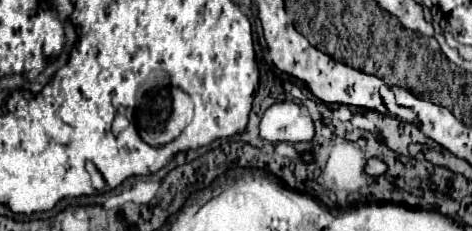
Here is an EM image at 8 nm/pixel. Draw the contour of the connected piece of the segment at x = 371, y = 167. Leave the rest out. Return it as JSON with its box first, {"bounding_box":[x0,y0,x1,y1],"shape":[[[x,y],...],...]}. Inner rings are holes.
{"bounding_box":[365,157,387,177],"shape":[[[373,157],[373,159],[369,159],[369,161],[367,161],[365,171],[367,171],[367,175],[371,175],[371,177],[379,177],[379,175],[383,175],[383,173],[387,171],[387,165],[385,165],[385,161],[383,161],[383,159]]]}

